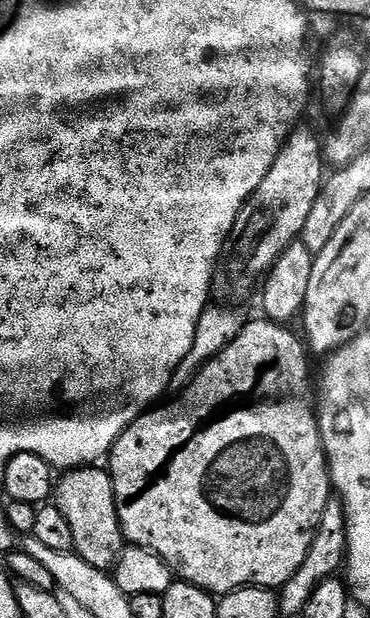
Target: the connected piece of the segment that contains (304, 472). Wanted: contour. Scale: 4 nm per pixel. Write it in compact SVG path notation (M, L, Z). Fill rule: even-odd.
M262 322L263 324L251 324L248 323L239 337L235 339L231 345L225 350L221 350L221 354L217 354L212 358L208 364L205 365L194 380L178 393L174 397L175 401L172 404L167 404L164 408L160 406L152 407L150 410L143 413L142 416L138 416L132 424L127 425L126 430L120 434L117 438L117 442L112 446L109 453L109 471L111 473L111 482L113 484L113 490L115 491L115 506L117 508L117 514L119 515L119 525L123 528L123 539L128 545L136 548L148 548L150 552L157 555L166 562L171 568L172 573L182 583L192 584L197 586L201 590L210 592L216 597L222 598L227 595L228 592L235 592L239 588L270 588L272 590L278 590L282 588L285 582L289 582L289 578L293 578L293 574L297 574L297 570L301 570L301 562L305 562L305 558L309 554L309 546L313 542L315 537L315 530L323 522L323 512L329 507L330 496L333 496L333 485L331 483L331 473L327 471L327 465L325 463L325 453L323 450L323 440L319 436L319 418L316 409L313 407L313 380L307 377L307 356L305 351L305 344L302 339L299 340L290 332L290 327L276 324L274 322Z

